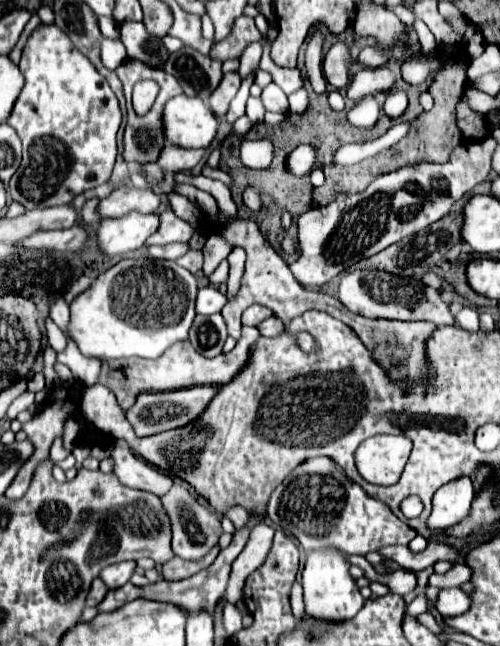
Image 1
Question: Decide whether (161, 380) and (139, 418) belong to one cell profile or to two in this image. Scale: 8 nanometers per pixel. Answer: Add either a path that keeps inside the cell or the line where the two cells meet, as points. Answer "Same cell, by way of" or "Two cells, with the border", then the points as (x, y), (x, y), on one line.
Two cells, with the border (125, 412), (128, 412), (134, 406), (138, 395), (145, 392), (157, 393), (197, 386), (217, 386)

